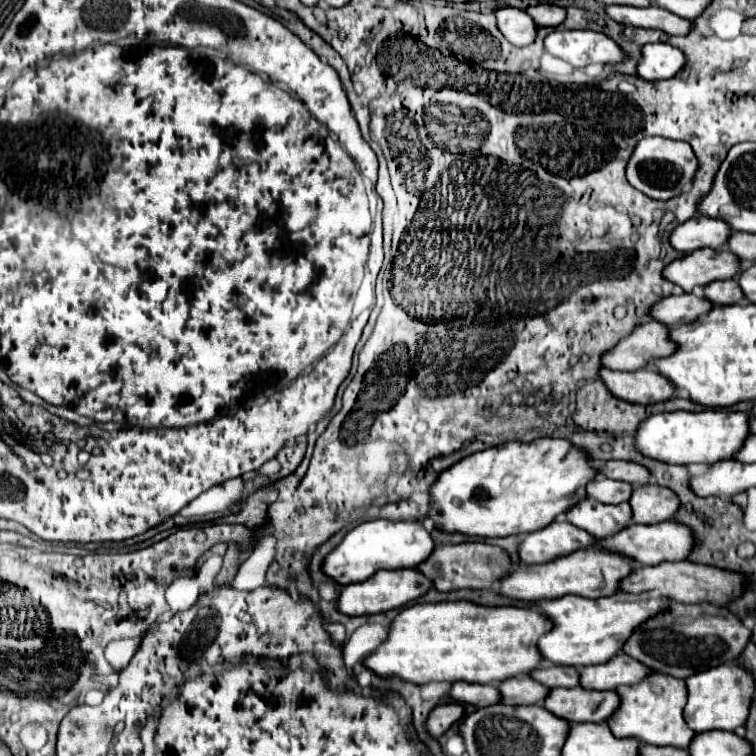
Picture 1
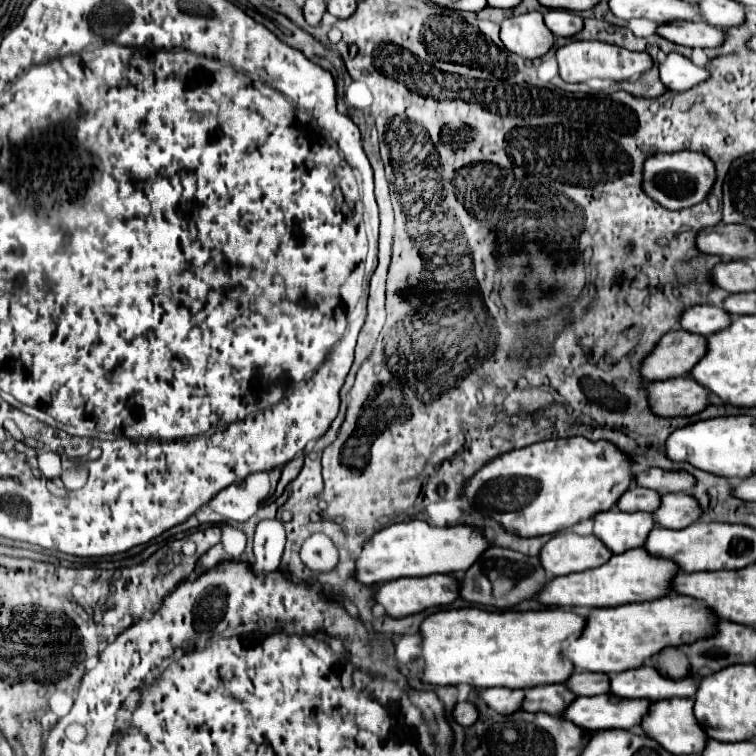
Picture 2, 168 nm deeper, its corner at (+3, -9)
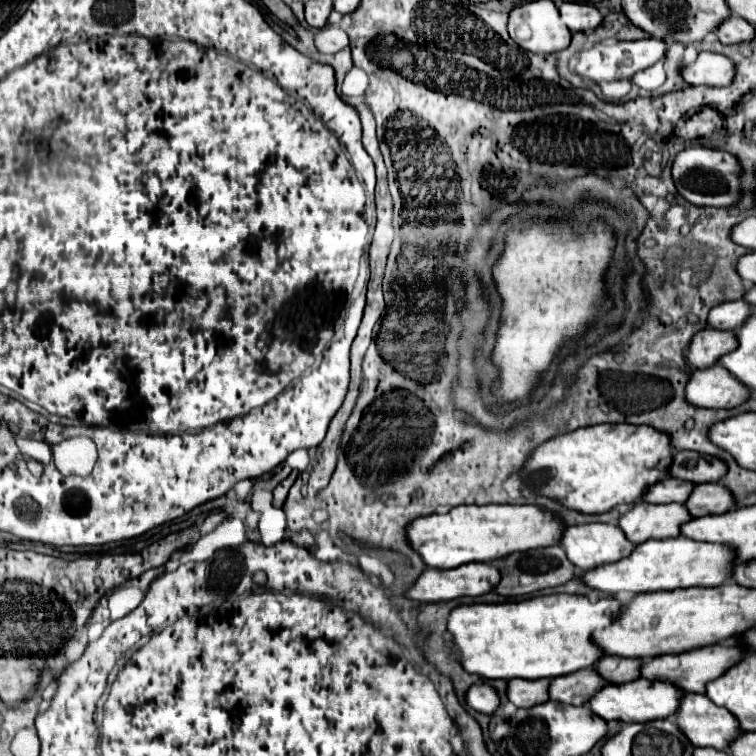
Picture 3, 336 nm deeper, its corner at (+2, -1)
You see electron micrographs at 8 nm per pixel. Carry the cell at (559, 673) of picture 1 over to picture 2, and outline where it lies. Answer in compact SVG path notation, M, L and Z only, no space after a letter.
M573 672L567 686L579 696L597 696L609 692L609 674L601 672Z

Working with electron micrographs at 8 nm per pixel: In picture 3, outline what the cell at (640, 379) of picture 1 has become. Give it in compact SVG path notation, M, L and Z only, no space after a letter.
M722 366L694 370L686 384L686 402L698 408L736 408L748 398L748 388Z

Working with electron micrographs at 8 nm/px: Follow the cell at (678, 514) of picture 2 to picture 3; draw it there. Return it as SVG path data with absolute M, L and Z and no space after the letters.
M696 484L694 492L686 500L686 508L692 516L706 516L706 514L722 514L734 506L730 490L722 488L720 484Z

